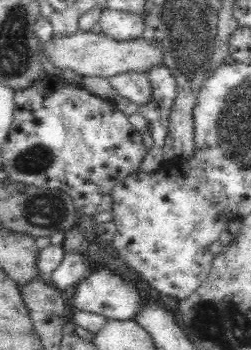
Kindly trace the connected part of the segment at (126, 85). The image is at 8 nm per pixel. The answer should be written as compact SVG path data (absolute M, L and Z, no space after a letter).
M126 71L108 78L111 87L118 95L129 99L137 105L147 103L150 98L150 83L148 74L142 71Z

